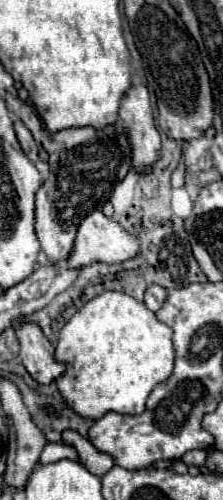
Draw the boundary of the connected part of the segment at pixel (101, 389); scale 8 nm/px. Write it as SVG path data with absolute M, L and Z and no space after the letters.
M103 292L101 296L89 300L59 332L59 344L53 358L65 364L65 374L61 374L55 384L65 398L65 402L83 418L99 420L107 412L117 414L141 414L145 410L145 400L153 386L167 380L173 372L173 330L159 322L157 316L139 300L123 292Z

